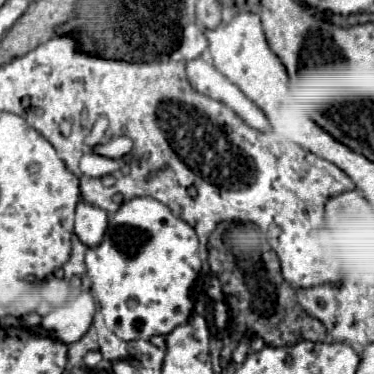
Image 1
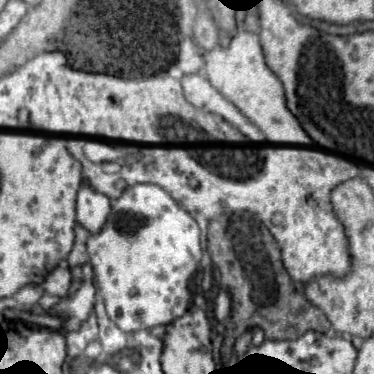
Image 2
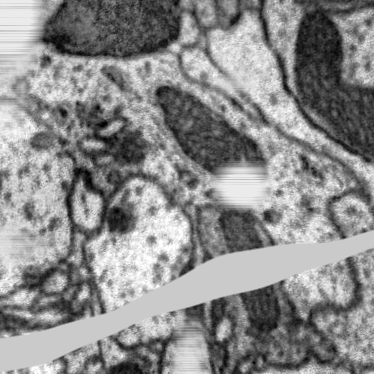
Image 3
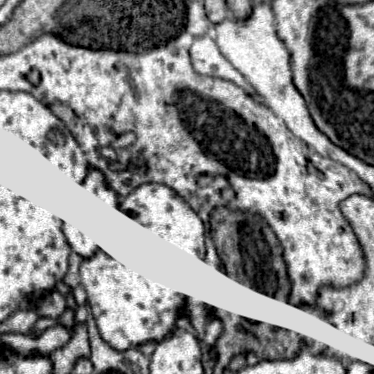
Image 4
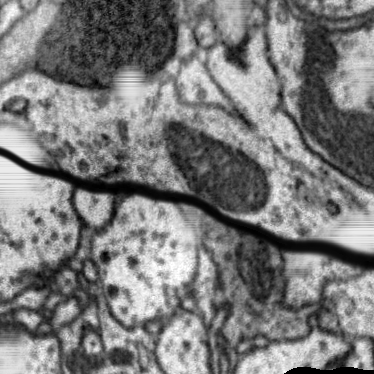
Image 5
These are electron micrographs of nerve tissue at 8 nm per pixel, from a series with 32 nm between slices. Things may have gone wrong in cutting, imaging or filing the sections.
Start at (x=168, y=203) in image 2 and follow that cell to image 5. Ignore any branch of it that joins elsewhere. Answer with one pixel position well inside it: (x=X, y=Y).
(x=146, y=261)

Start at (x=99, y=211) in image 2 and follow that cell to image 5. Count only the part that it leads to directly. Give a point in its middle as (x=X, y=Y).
(x=94, y=203)

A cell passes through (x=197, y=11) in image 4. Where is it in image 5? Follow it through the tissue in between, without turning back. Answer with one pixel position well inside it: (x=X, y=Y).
(x=186, y=46)

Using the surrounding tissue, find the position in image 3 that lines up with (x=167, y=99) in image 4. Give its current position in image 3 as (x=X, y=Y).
(x=155, y=96)

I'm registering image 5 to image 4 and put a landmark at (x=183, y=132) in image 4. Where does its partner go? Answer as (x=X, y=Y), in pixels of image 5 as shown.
(x=170, y=166)

